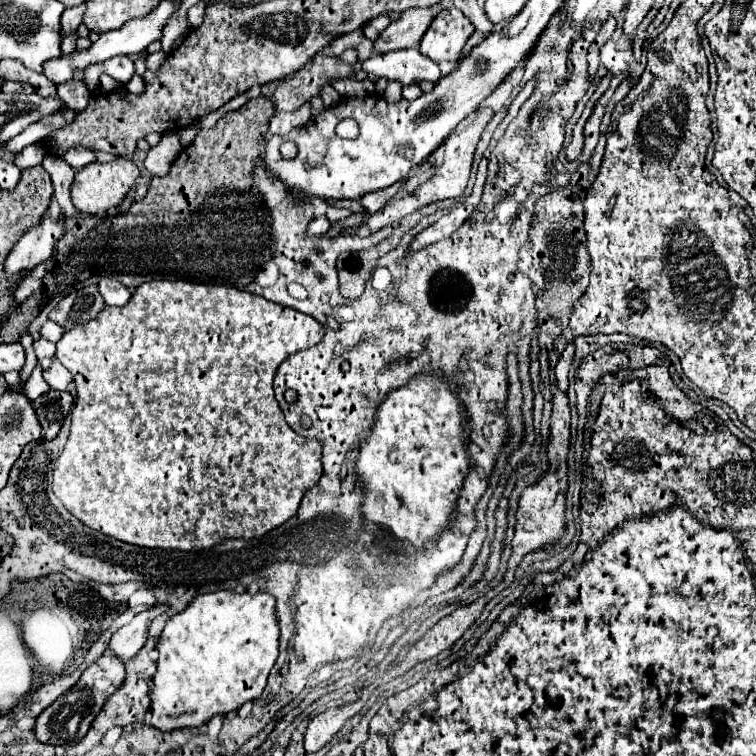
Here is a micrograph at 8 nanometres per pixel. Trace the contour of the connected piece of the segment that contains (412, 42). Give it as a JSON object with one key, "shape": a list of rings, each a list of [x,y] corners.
{"shape":[[[436,4],[436,8],[414,8],[414,10],[402,12],[398,16],[398,20],[394,20],[378,36],[378,40],[374,42],[374,52],[376,54],[386,54],[386,52],[418,46],[424,32],[430,26],[430,22],[434,20],[434,16],[440,10],[442,10],[442,6]]]}

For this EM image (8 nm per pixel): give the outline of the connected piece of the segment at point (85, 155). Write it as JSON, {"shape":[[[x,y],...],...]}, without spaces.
{"shape":[[[68,148],[66,150],[66,154],[64,154],[64,160],[74,168],[74,170],[78,170],[78,168],[84,168],[86,164],[92,164],[94,160],[98,160],[96,158],[96,152],[94,150],[90,150],[90,148]]]}

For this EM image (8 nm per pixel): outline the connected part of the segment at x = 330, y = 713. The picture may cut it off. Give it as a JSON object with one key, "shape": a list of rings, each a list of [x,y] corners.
{"shape":[[[359,697],[352,704],[346,704],[340,708],[328,708],[316,718],[312,718],[304,736],[304,748],[308,752],[318,752],[320,748],[324,748],[342,730],[342,726],[360,712],[360,706],[364,702],[365,699]]]}

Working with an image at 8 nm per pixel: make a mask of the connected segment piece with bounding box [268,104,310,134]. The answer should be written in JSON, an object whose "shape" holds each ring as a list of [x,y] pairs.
{"shape":[[[310,104],[298,108],[298,112],[276,112],[276,116],[270,120],[270,134],[286,134],[292,128],[298,128],[310,120]]]}

